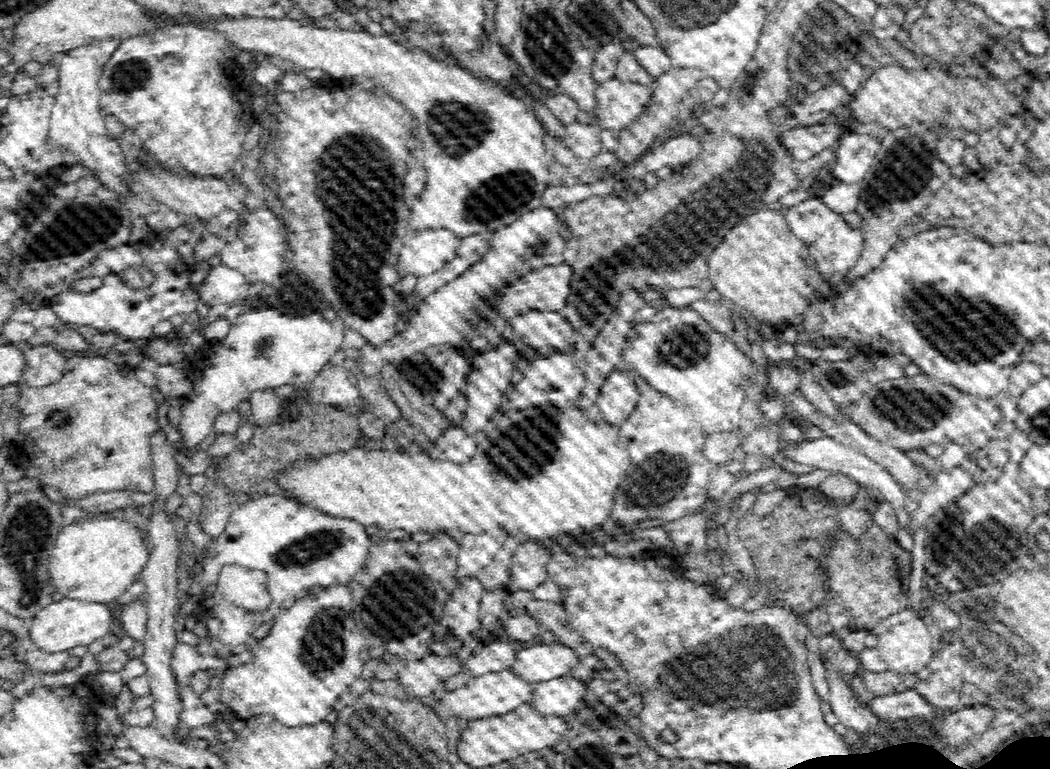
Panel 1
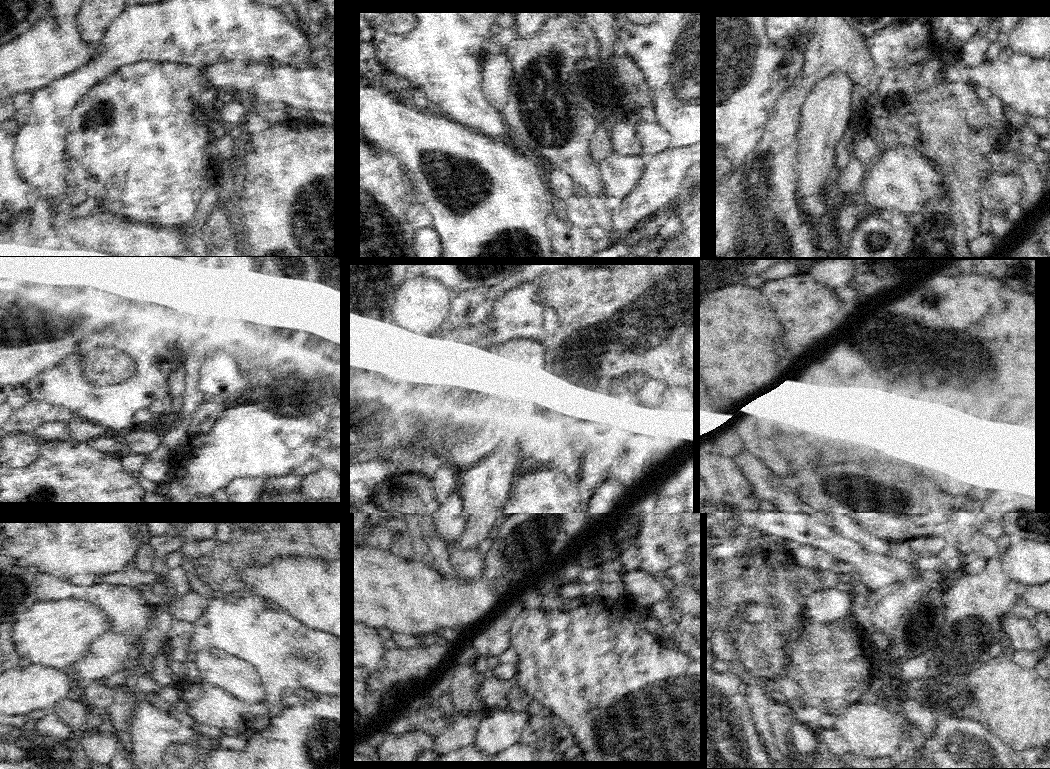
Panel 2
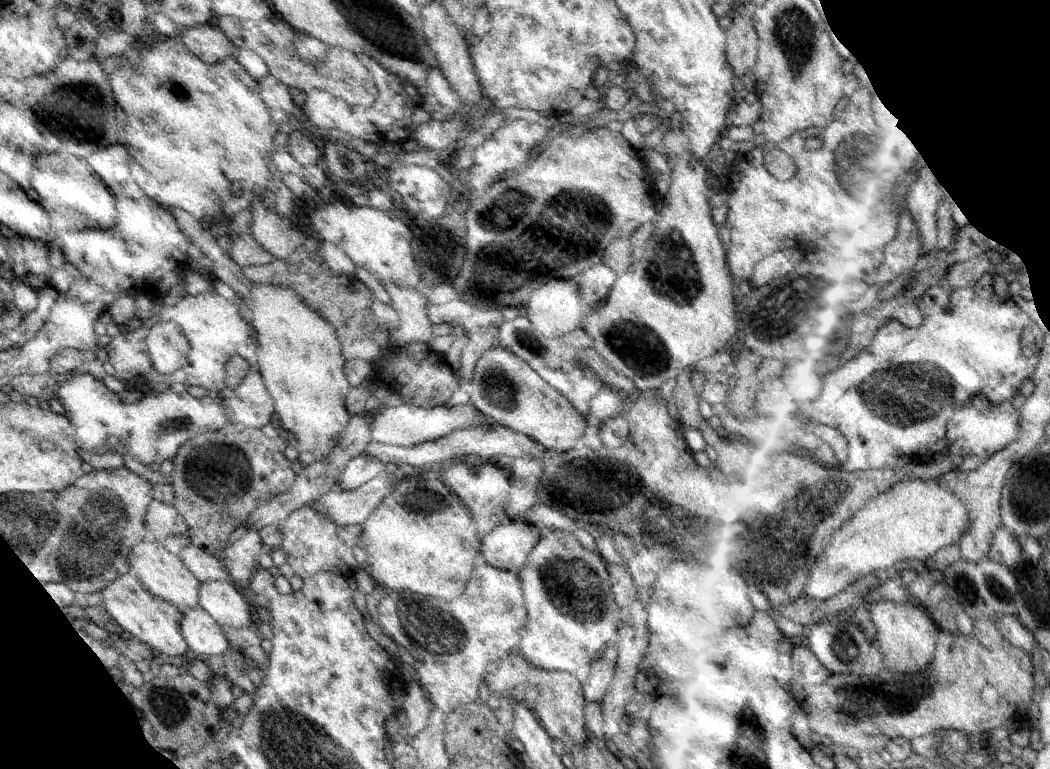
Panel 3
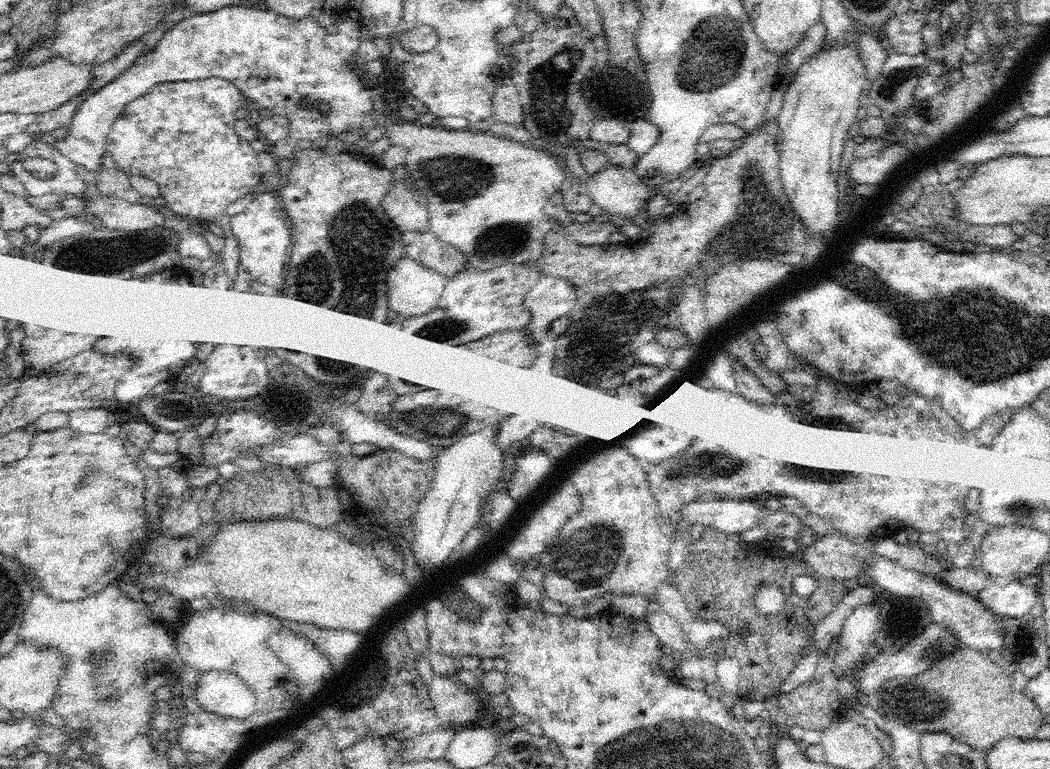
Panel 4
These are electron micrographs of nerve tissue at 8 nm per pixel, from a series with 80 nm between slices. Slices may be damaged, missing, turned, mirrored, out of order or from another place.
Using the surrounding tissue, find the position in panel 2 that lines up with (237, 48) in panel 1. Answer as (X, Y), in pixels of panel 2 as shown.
(203, 85)

